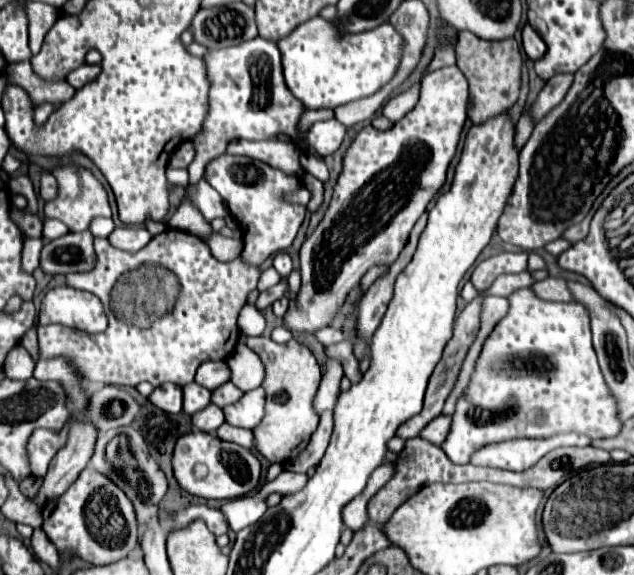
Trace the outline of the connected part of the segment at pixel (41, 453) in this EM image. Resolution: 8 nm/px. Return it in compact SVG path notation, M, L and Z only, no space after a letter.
M35 430L31 440L27 440L27 456L31 460L31 476L43 478L51 458L63 448L67 442L67 430L51 432L51 430Z

